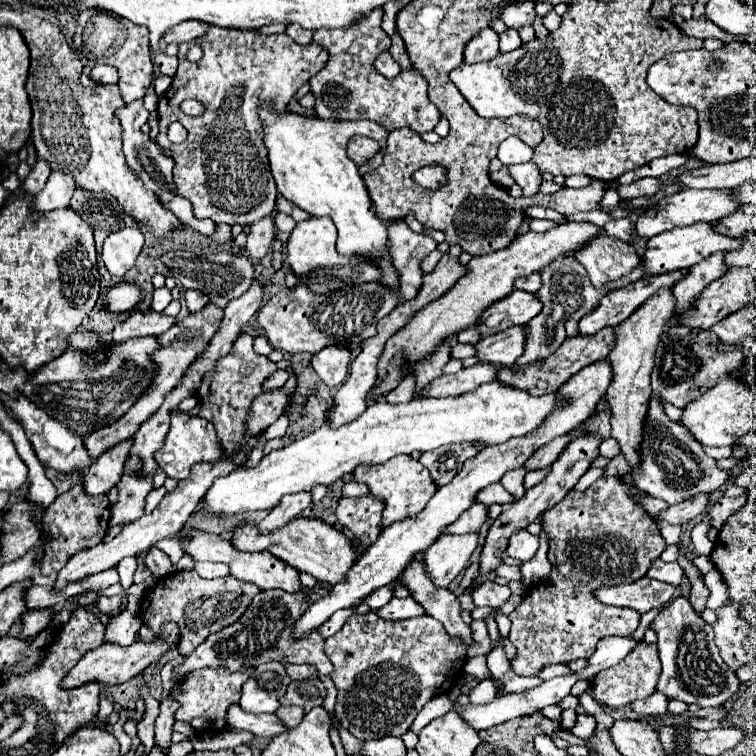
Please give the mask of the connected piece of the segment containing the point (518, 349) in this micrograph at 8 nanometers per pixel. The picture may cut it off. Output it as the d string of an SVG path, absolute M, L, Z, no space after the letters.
M510 327L476 343L478 363L512 365L524 351L524 327Z

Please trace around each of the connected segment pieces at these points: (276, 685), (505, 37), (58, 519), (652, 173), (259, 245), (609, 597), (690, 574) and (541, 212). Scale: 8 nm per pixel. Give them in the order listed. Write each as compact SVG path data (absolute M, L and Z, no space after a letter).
M270 661L252 671L252 677L242 687L240 707L248 713L274 713L278 699L286 693L290 677L282 663Z
M506 29L498 37L500 37L500 51L512 51L512 49L520 47L520 43L522 43L522 39L518 37L516 29Z
M82 483L72 487L66 493L58 495L56 501L50 507L46 507L42 513L42 531L46 535L50 535L50 541L46 541L44 557L40 563L42 575L50 575L50 573L60 571L72 555L98 545L108 531L108 519L110 519L108 497L106 495L96 495L96 497L86 495Z
M668 155L668 157L660 157L660 159L654 159L652 163L646 163L644 167L638 167L634 171L628 171L624 173L618 181L622 185L628 185L628 183L634 183L638 179L644 179L644 177L660 177L676 167L682 167L684 163L688 161L686 155Z
M268 215L268 219L260 219L256 223L252 223L252 227L246 229L246 235L248 235L248 241L246 241L246 251L250 255L250 259L262 259L274 237L276 237L276 227L274 227L274 221L272 221L272 215Z
M642 577L634 583L626 583L626 585L612 585L612 587L600 587L594 591L594 597L600 599L600 603L604 605L626 605L638 613L646 613L654 607L664 607L672 595L674 595L676 587L668 585L668 583L660 583L654 581L650 577Z
M680 555L680 557L678 557L678 563L680 563L680 567L684 569L686 577L692 581L690 603L692 603L692 607L694 607L698 613L702 613L702 611L704 611L704 605L706 605L706 597L708 597L708 589L706 589L704 581L702 581L702 575L700 575L698 569L692 565L692 561L686 559L686 555Z
M526 207L524 215L534 217L534 219L552 219L552 221L558 221L558 223L566 222L565 217L562 217L556 211L552 211L552 209L548 209L548 207Z

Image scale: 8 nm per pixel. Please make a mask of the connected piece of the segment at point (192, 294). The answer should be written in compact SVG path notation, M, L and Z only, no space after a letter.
M190 289L190 291L186 291L184 297L186 297L186 307L188 307L190 313L202 311L202 307L206 307L206 303L208 303L208 297L206 297L202 291Z

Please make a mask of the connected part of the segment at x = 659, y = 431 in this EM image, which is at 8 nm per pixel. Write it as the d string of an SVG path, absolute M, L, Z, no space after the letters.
M650 399L650 409L644 423L644 441L642 441L642 463L640 469L632 475L636 487L652 497L666 501L668 505L676 505L688 499L694 499L698 493L712 493L728 481L728 471L720 469L714 459L710 459L702 445L684 431L684 427L676 425L668 419L658 399Z

